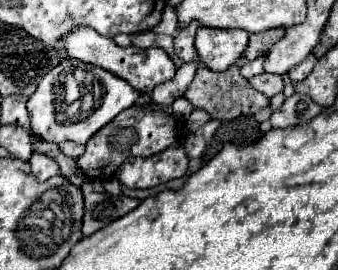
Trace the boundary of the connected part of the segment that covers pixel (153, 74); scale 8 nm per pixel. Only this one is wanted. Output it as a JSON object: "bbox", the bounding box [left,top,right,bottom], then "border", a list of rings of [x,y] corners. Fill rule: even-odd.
{"bbox":[62,26,176,94],"border":[[[86,26],[74,28],[62,42],[64,42],[64,48],[66,48],[70,58],[100,66],[104,70],[110,70],[114,76],[126,80],[130,86],[134,86],[138,92],[144,92],[144,94],[150,94],[154,90],[154,86],[168,82],[176,74],[176,66],[172,64],[170,56],[162,48],[156,48],[156,46],[146,48],[146,50],[138,50],[136,46],[122,48],[122,46],[116,46],[112,42],[112,38],[100,36],[96,30],[86,28]]]}

